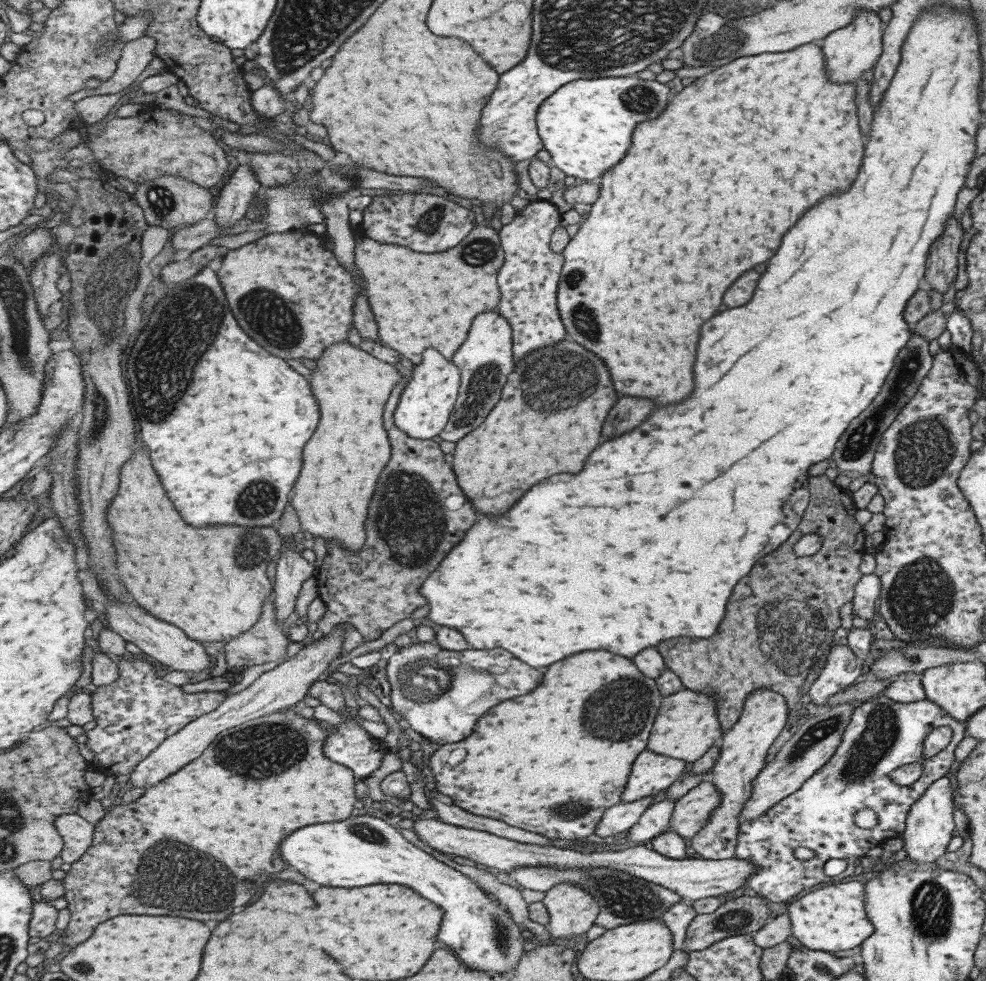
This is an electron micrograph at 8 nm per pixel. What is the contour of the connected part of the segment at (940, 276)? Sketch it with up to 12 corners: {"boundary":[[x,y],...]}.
{"boundary":[[946,222],[924,262],[922,285],[943,293],[955,280],[963,233]]}

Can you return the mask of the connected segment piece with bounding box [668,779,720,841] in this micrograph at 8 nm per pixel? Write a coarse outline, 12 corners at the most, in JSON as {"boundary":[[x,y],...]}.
{"boundary":[[700,782],[675,801],[668,828],[688,841],[719,803]]}

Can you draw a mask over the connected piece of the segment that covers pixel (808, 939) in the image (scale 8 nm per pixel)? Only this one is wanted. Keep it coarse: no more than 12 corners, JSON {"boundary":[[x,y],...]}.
{"boundary":[[839,880],[792,899],[790,934],[809,950],[873,932],[864,885]]}

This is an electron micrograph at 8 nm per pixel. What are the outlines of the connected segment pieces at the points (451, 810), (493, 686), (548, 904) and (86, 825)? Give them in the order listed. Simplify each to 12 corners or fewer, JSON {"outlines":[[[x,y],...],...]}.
{"outlines":[[[425,788],[438,819],[512,841],[550,839],[466,812],[446,794]],[[443,626],[390,658],[396,711],[417,737],[469,738],[487,708],[527,694],[541,672],[507,650],[477,670],[443,666],[467,650]],[[573,883],[540,901],[551,938],[585,933],[599,912]],[[78,812],[61,816],[59,861],[72,865],[91,850],[96,825]]]}

